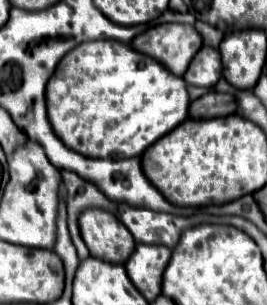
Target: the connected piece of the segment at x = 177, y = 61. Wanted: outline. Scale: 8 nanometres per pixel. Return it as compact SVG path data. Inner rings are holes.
M164 23L136 35L130 45L138 53L148 53L150 57L156 57L156 61L160 61L166 69L172 69L172 73L180 73L182 77L192 57L202 47L202 37L192 25Z

